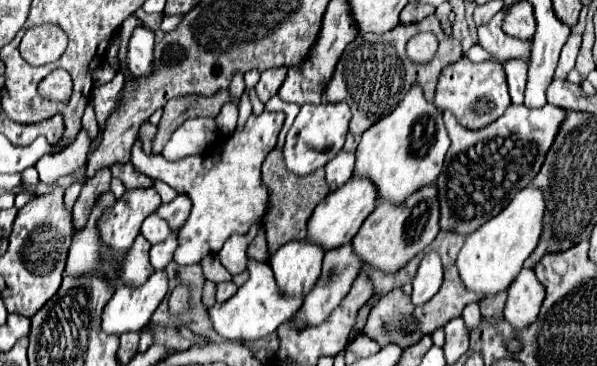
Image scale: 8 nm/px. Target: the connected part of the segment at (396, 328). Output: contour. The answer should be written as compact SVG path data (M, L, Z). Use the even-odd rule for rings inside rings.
M454 265L446 269L446 277L444 277L444 285L442 285L442 291L432 299L428 301L426 305L418 307L410 301L408 295L402 293L402 289L394 289L390 293L386 293L378 305L372 307L370 315L368 315L368 323L364 327L364 335L368 335L370 339L374 339L380 347L386 347L388 343L396 343L398 347L410 347L414 343L420 341L420 337L424 335L432 335L436 329L444 327L450 319L454 317L460 317L462 315L462 309L472 303L472 301L480 301L484 295L476 295L472 291L468 291L462 283L460 283L460 277L458 273L454 271Z

